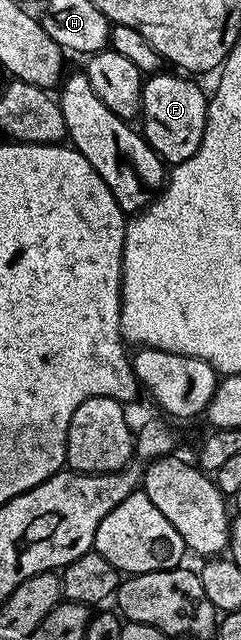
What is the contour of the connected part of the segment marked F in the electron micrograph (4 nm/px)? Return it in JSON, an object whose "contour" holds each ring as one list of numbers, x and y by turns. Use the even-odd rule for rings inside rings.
{"contour":[[165,71,150,75,141,85,139,128,149,147,154,148,166,165,172,166,187,162,199,150,207,126,210,97,193,81,196,79]]}

